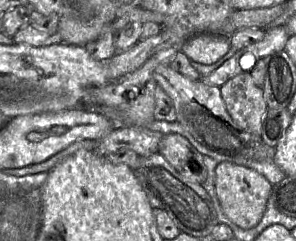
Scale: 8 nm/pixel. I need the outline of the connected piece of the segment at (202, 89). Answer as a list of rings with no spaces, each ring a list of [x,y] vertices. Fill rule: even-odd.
[[[167,64],[156,67],[154,78],[172,99],[176,110],[176,121],[202,145],[223,155],[242,156],[257,161],[273,161],[275,147],[264,143],[261,135],[253,135],[236,125],[226,109],[220,87],[206,84],[202,79],[192,81]]]

